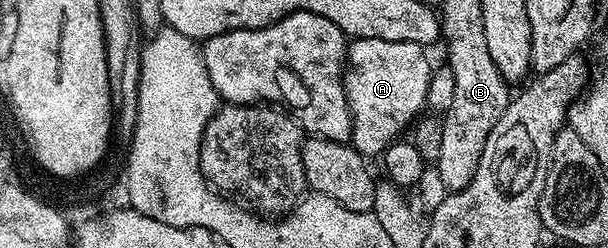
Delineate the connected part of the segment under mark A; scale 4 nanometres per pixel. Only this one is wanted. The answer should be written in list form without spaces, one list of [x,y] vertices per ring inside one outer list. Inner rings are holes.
[[[363,38],[362,40],[354,39],[347,48],[347,63],[345,65],[345,93],[347,94],[347,102],[349,103],[349,113],[353,119],[353,127],[351,129],[351,143],[353,149],[356,152],[361,153],[366,158],[377,158],[380,157],[381,153],[384,152],[385,148],[392,141],[398,139],[402,135],[401,132],[405,127],[408,129],[410,125],[414,123],[422,115],[423,109],[426,107],[429,99],[429,84],[433,80],[433,68],[431,63],[429,64],[429,56],[422,45],[416,44],[415,42],[391,42],[390,40],[384,40],[383,38]]]

